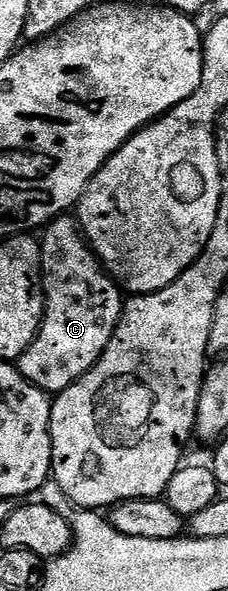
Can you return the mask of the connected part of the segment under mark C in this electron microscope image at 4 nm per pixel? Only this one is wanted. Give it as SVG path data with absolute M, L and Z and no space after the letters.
M77 217L53 218L41 231L40 241L42 243L42 293L46 299L46 310L42 313L42 327L38 329L38 334L29 348L16 359L16 365L18 371L33 386L39 386L51 396L57 396L76 380L80 380L98 363L104 348L108 348L108 340L112 340L114 329L122 315L124 297L122 298L123 291L119 283L111 277L90 243L86 241Z

